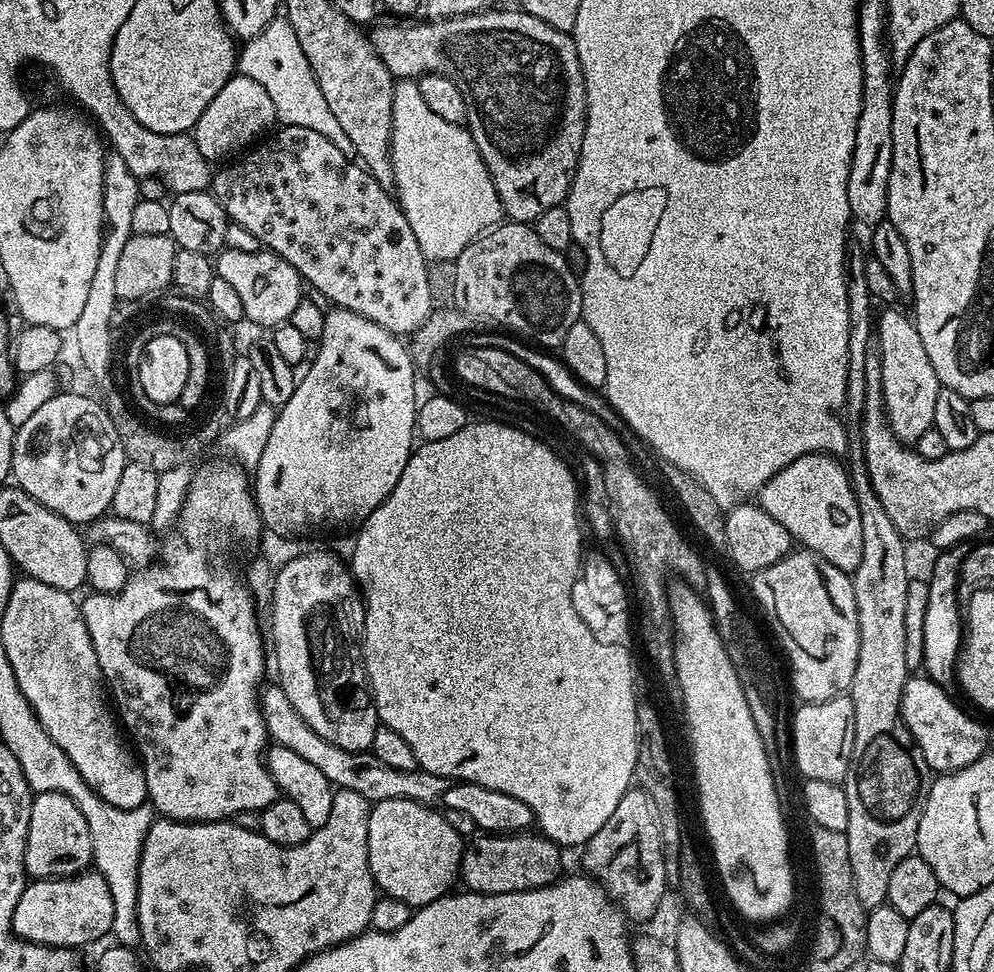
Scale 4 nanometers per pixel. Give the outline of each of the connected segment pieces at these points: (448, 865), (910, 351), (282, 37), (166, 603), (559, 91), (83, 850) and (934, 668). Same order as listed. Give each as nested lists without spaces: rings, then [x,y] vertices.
[[[406,797],[372,804],[368,843],[370,874],[383,895],[398,898],[398,902],[406,902],[413,910],[449,895],[457,887],[464,845],[458,830],[435,807]]]
[[[884,310],[884,313],[879,313],[878,319],[874,324],[874,340],[878,345],[878,351],[880,354],[880,369],[882,370],[882,394],[884,395],[884,415],[888,417],[888,427],[892,429],[892,433],[895,434],[897,440],[912,446],[915,445],[918,438],[922,438],[922,434],[926,434],[926,430],[932,427],[932,419],[934,418],[934,402],[938,402],[938,394],[942,387],[938,374],[934,374],[934,366],[930,366],[930,358],[926,354],[926,346],[922,346],[922,338],[918,338],[918,330],[914,323],[913,317],[908,316],[904,312],[892,312],[896,310]]]
[[[287,18],[271,20],[254,38],[243,41],[236,58],[236,67],[239,75],[252,78],[270,94],[276,119],[281,125],[318,130],[318,134],[330,138],[330,142],[334,142],[334,146],[338,146],[342,154],[349,157],[353,155],[352,144],[342,132],[342,127],[338,126],[338,121],[330,112],[329,106],[326,106],[322,91],[315,81],[314,71],[311,70],[310,62],[306,60],[301,43],[294,34],[294,27]]]
[[[227,459],[212,460],[209,464],[202,465],[200,469],[197,467],[193,471],[192,481],[180,511],[180,518],[174,525],[175,531],[178,530],[180,533],[173,540],[159,545],[158,562],[137,571],[140,573],[137,576],[135,573],[129,579],[128,585],[120,592],[114,594],[92,592],[80,604],[80,613],[84,616],[86,630],[90,630],[90,642],[94,642],[94,654],[98,654],[100,675],[104,677],[107,691],[114,701],[114,708],[118,713],[118,720],[123,731],[127,733],[130,740],[130,735],[132,735],[131,743],[143,767],[148,791],[147,803],[161,817],[169,820],[226,820],[234,818],[240,812],[260,813],[266,806],[270,806],[270,802],[278,798],[276,783],[266,763],[266,749],[269,747],[270,739],[258,703],[258,693],[262,688],[260,679],[264,676],[264,652],[266,656],[266,640],[265,637],[264,640],[260,637],[260,624],[256,621],[258,604],[247,583],[241,577],[239,580],[234,573],[223,572],[222,569],[211,568],[207,564],[208,547],[211,544],[252,544],[259,538],[260,532],[262,533],[260,509],[256,507],[254,488],[250,483],[249,473],[241,468],[235,459]]]
[[[485,10],[473,12],[471,16],[449,16],[446,20],[429,20],[427,22],[380,22],[371,29],[373,32],[370,32],[370,41],[378,58],[394,78],[419,78],[425,74],[438,74],[450,78],[450,82],[454,82],[454,86],[464,99],[466,127],[478,146],[486,170],[492,175],[494,190],[502,202],[505,217],[512,222],[534,222],[546,210],[559,208],[567,201],[568,191],[572,185],[572,176],[576,173],[576,160],[580,156],[580,143],[584,133],[584,115],[586,114],[584,75],[582,66],[578,62],[576,43],[569,33],[554,30],[554,26],[546,26],[546,22],[534,18],[529,12],[523,10],[496,11]]]
[[[44,791],[33,797],[24,855],[25,871],[29,877],[51,879],[57,876],[76,875],[91,865],[92,850],[89,824],[77,804],[68,795],[60,791]]]
[[[959,544],[939,551],[927,575],[929,605],[926,606],[925,637],[923,639],[923,671],[935,684],[943,688],[950,687],[955,681],[956,662],[959,659],[960,646],[963,643],[962,608],[958,606],[960,595],[960,570],[964,560],[971,552],[971,545]]]

